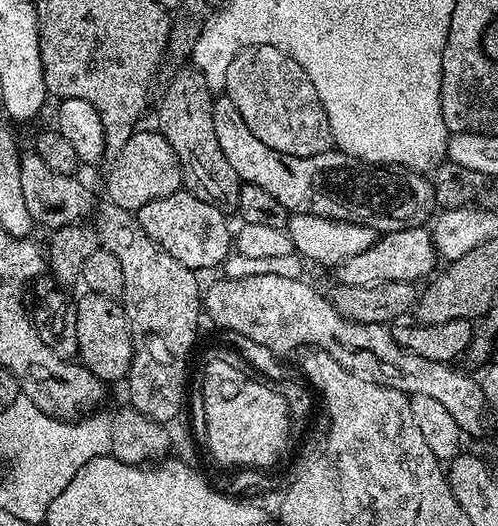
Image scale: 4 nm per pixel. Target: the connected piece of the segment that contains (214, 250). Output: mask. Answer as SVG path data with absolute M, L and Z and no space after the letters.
M185 188L172 196L152 200L152 204L144 204L144 208L136 211L136 217L149 238L189 270L203 272L213 266L221 267L232 253L232 226L230 230L227 215Z

